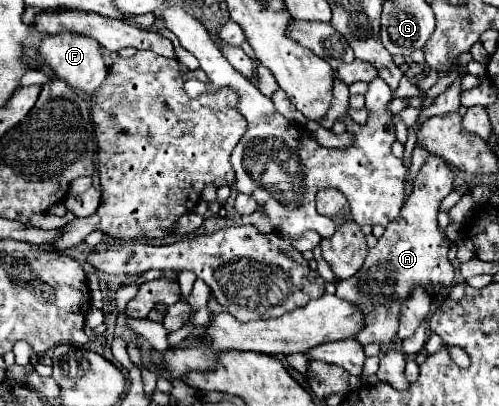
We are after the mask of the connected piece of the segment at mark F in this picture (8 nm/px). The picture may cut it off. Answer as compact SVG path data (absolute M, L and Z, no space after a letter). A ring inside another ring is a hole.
M57 33L57 35L45 35L41 39L41 47L39 47L39 55L43 59L45 65L49 65L49 69L63 79L67 85L81 89L85 93L93 93L97 91L105 77L107 77L107 67L105 61L101 57L101 45L85 35L79 33Z

